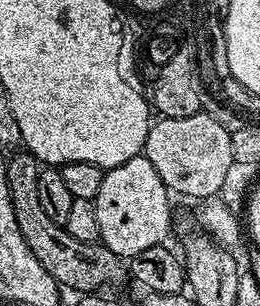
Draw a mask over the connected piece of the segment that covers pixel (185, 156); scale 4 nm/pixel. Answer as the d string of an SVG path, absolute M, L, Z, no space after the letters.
M207 111L186 115L182 119L160 117L148 126L142 156L150 159L154 171L158 171L158 179L162 179L173 194L212 199L219 194L226 171L233 161L232 134L229 126L224 126Z

